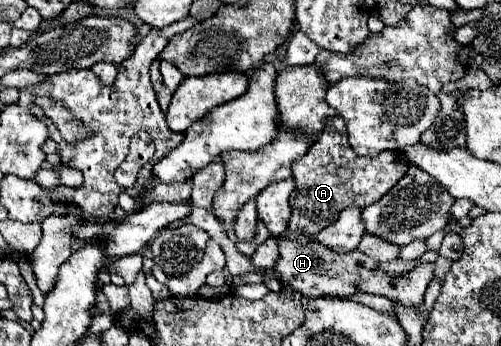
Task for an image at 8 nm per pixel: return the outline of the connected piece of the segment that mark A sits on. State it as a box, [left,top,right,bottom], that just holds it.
[289,116,409,234]

